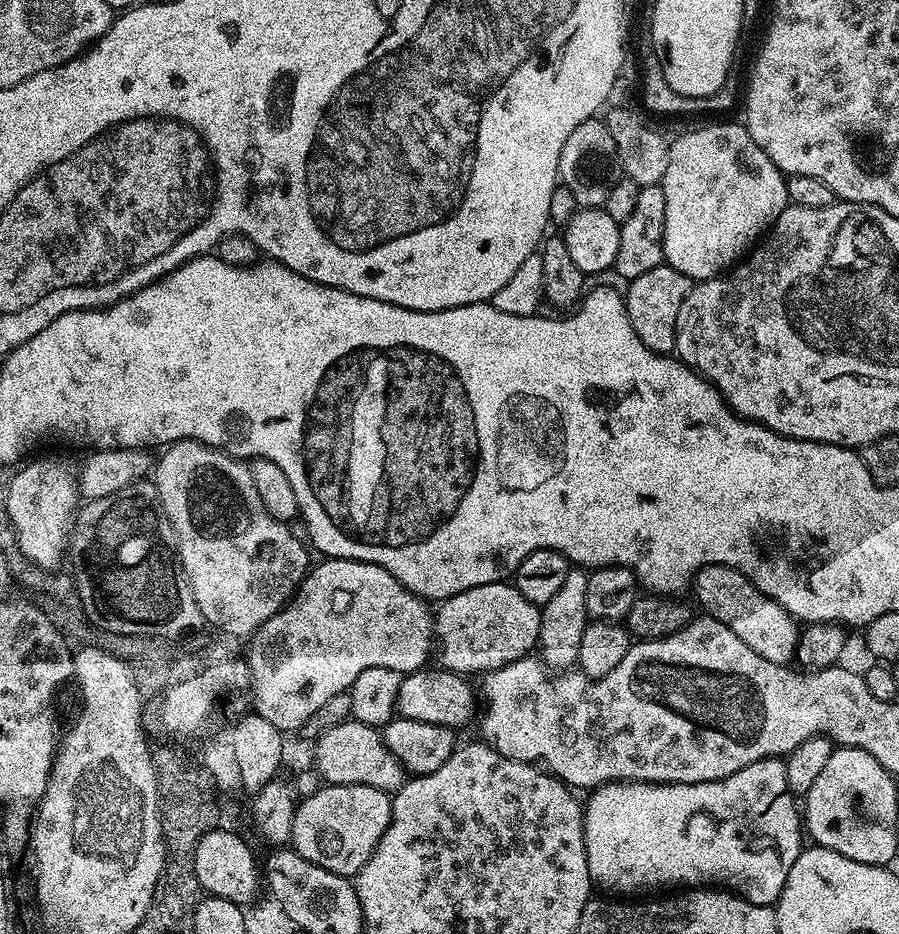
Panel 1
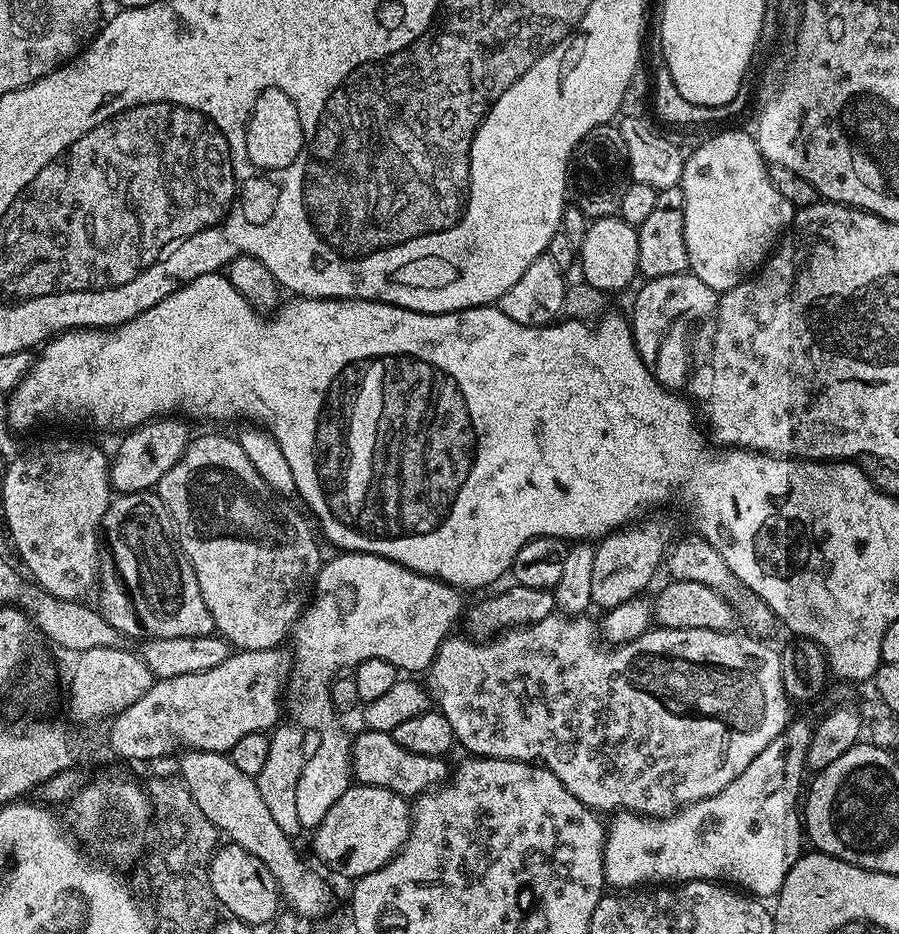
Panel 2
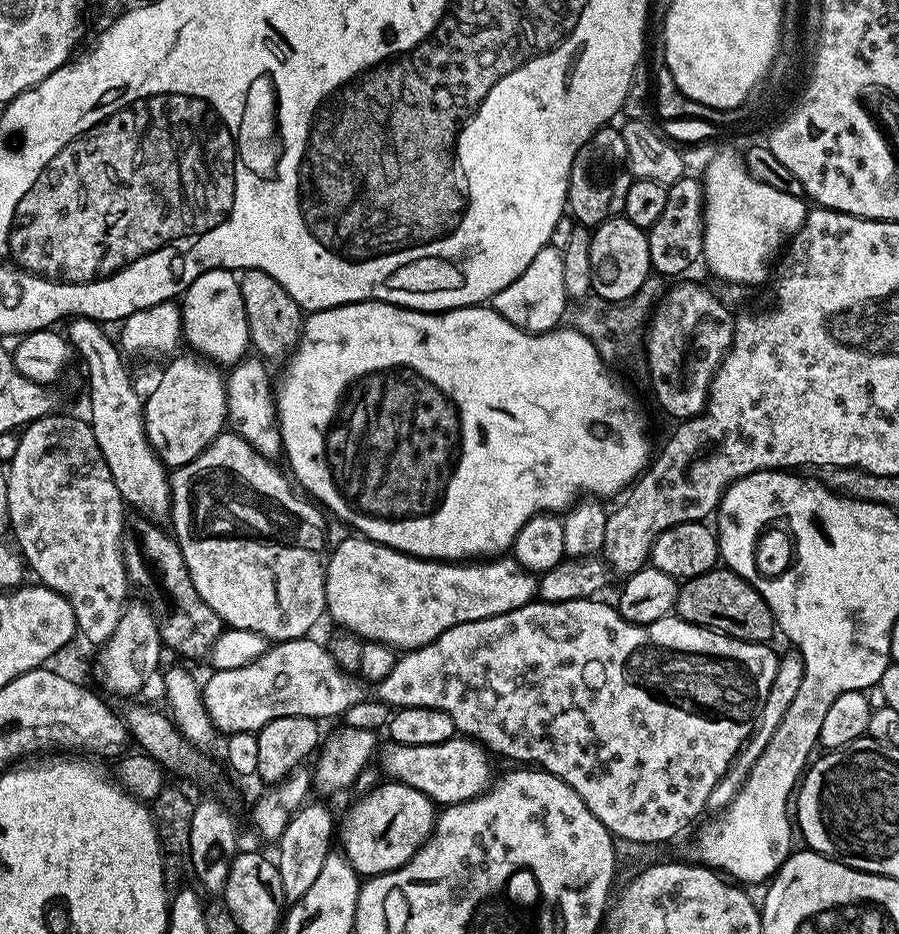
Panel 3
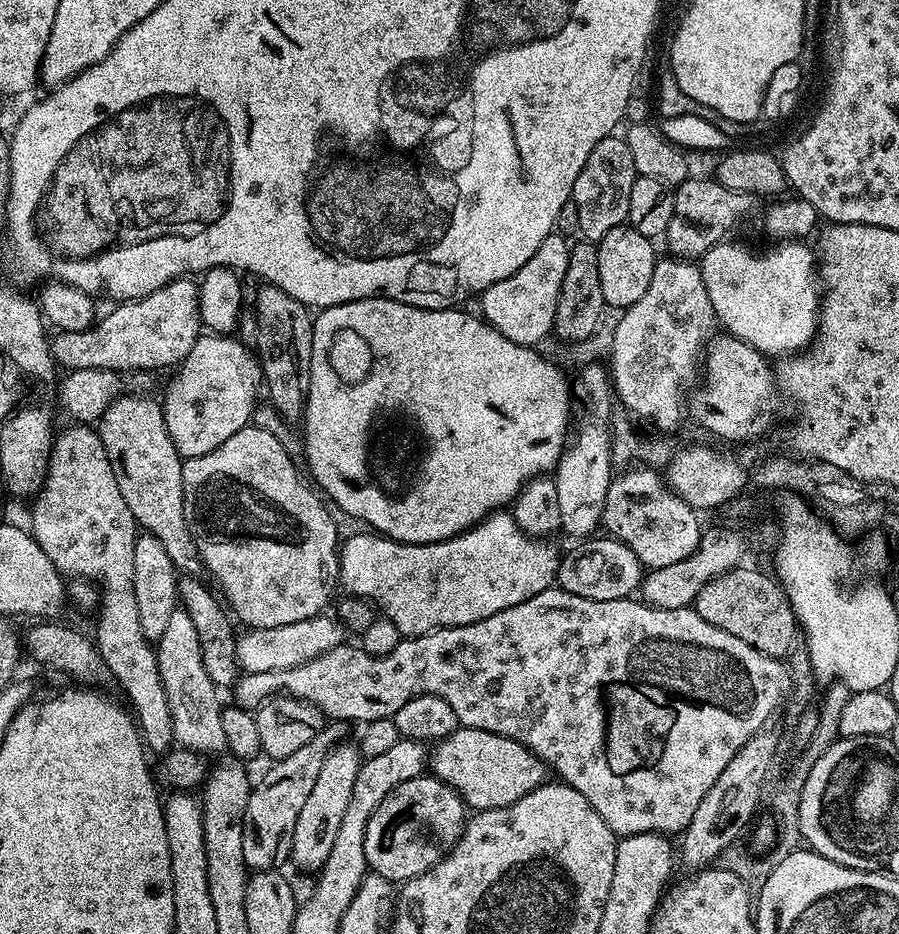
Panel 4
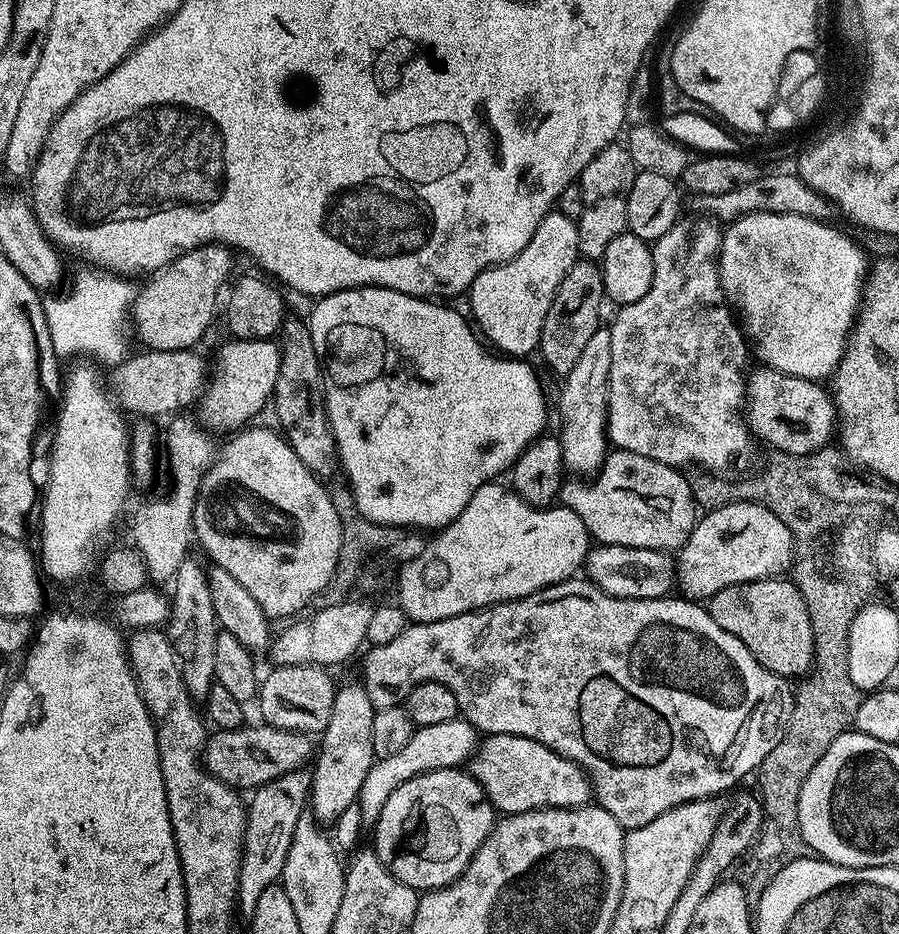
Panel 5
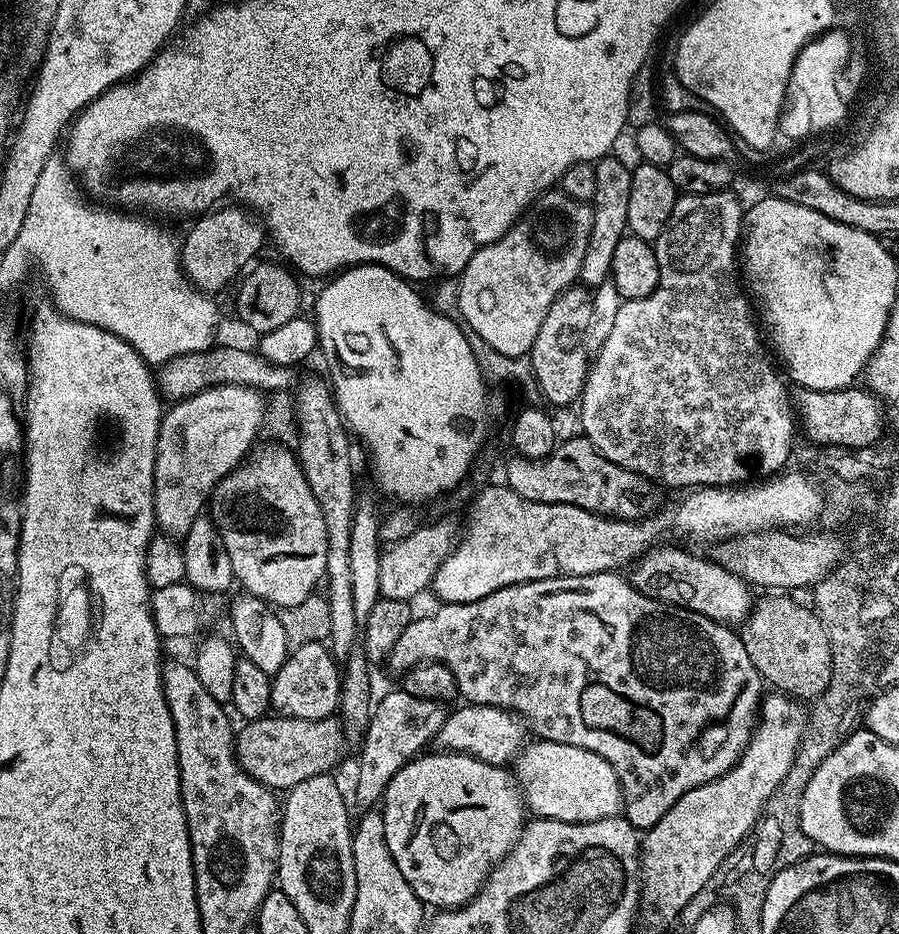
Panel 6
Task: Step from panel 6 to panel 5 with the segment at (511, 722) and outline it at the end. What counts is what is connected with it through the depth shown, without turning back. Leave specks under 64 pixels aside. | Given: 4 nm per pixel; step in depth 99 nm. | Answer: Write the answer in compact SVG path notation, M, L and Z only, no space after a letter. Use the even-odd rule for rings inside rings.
M457 718L450 722L434 722L434 726L417 727L404 747L388 757L377 759L366 774L354 805L360 812L361 825L375 825L382 814L382 806L386 806L386 798L390 798L390 794L394 794L402 782L410 782L410 778L421 776L424 772L461 767L471 761L477 747L478 731L469 720Z

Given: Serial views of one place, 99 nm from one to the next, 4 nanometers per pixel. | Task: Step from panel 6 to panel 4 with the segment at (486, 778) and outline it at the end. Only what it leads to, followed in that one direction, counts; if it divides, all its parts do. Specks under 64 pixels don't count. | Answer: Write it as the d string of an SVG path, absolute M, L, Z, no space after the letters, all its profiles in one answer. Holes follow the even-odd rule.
M421 774L402 782L368 820L366 826L366 862L375 875L393 882L412 880L439 862L446 852L458 842L466 823L466 805L460 795L446 786L436 776Z

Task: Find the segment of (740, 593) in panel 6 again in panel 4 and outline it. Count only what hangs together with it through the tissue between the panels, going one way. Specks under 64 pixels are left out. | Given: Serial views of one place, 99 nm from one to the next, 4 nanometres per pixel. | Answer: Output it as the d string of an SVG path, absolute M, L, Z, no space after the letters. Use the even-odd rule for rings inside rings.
M607 534L601 540L589 538L577 543L576 548L566 551L559 557L555 583L570 594L578 594L582 598L590 598L598 602L629 599L644 581L646 569L643 562L634 554L630 546Z

